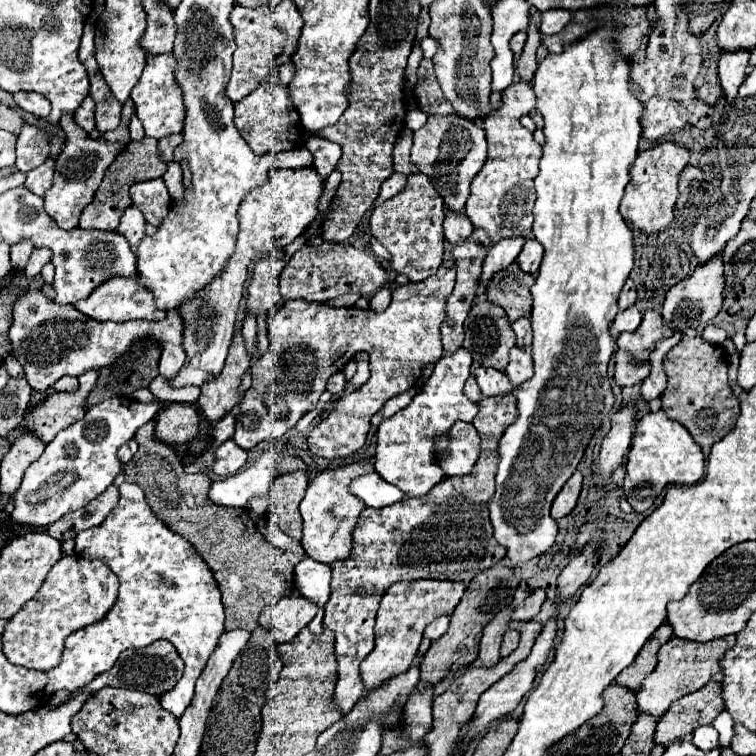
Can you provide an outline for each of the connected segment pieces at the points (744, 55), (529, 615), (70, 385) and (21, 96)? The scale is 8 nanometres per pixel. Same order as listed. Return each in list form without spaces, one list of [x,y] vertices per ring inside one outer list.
[[[725,50],[721,52],[721,58],[719,58],[719,82],[723,86],[725,100],[729,100],[729,102],[737,96],[737,88],[745,80],[749,54],[751,54],[749,50],[731,50],[729,54],[725,54]]]
[[[539,588],[529,598],[525,598],[525,602],[521,606],[517,606],[517,610],[513,612],[513,620],[521,620],[521,622],[533,620],[541,612],[543,602],[545,602],[545,590]]]
[[[65,376],[61,378],[55,386],[53,386],[57,392],[73,392],[79,388],[79,382],[75,376]]]
[[[17,92],[17,94],[13,94],[13,98],[15,98],[19,108],[23,108],[25,112],[35,114],[37,118],[45,118],[51,110],[49,100],[41,94],[37,94],[37,92]]]

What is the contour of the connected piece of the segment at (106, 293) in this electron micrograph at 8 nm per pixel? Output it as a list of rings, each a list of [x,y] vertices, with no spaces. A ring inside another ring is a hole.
[[[133,274],[133,278],[109,278],[109,282],[103,282],[101,286],[97,286],[97,290],[93,290],[93,294],[89,294],[89,298],[75,302],[75,308],[97,322],[107,322],[107,320],[113,320],[113,322],[129,322],[129,320],[159,322],[161,318],[167,316],[165,310],[159,310],[155,306],[149,290],[145,290],[145,286],[141,286],[137,282],[137,274]]]

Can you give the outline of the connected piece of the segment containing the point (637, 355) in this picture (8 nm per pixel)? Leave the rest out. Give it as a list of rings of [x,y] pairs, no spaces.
[[[647,310],[643,322],[635,332],[625,332],[617,338],[617,362],[615,362],[615,382],[619,386],[641,384],[651,374],[649,354],[655,342],[669,338],[673,330],[663,322],[659,312]]]

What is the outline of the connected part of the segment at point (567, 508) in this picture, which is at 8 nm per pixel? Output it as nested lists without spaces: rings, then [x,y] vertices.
[[[577,470],[577,472],[565,482],[563,490],[561,490],[561,492],[557,494],[557,498],[553,500],[551,516],[553,516],[555,520],[567,516],[567,514],[575,508],[575,504],[577,504],[577,500],[579,500],[579,494],[581,494],[581,484],[583,484],[583,474]]]

